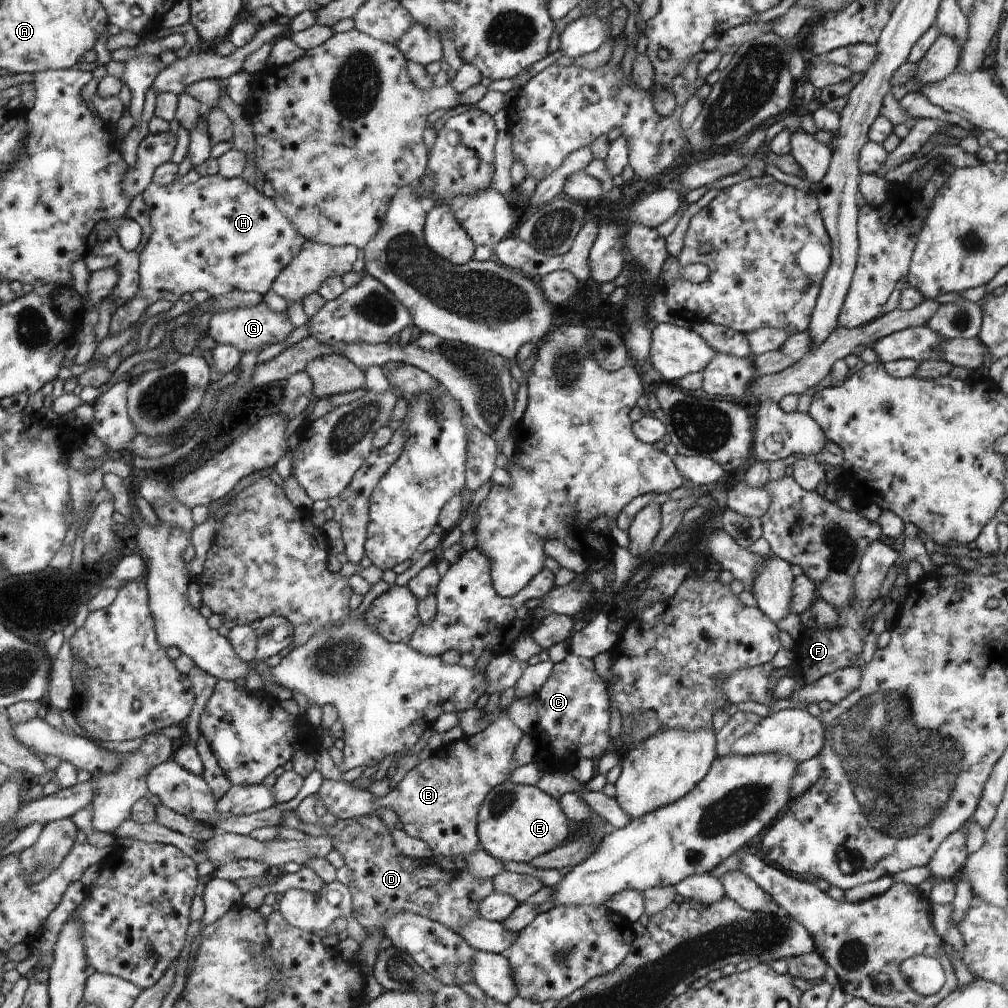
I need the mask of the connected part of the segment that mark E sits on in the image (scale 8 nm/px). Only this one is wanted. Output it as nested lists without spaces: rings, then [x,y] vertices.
[[[502,783],[486,795],[481,805],[478,820],[478,836],[482,848],[494,858],[503,862],[528,862],[537,856],[553,851],[558,842],[564,844],[570,826],[565,811],[552,798],[537,786]]]

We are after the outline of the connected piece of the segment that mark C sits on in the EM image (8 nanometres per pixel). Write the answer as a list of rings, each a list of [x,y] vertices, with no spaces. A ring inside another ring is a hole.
[[[569,653],[564,660],[554,664],[552,674],[542,685],[542,688],[536,693],[537,714],[540,728],[546,732],[546,736],[552,742],[554,752],[562,754],[562,748],[570,750],[576,760],[580,758],[600,758],[608,750],[610,744],[610,734],[608,734],[608,724],[610,724],[610,700],[608,700],[606,684],[594,670],[592,660],[576,656]]]

